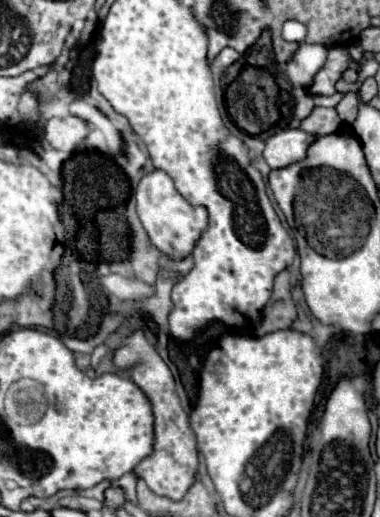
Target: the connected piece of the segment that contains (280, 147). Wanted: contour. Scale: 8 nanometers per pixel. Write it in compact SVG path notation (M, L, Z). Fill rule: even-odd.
M280 130L266 140L262 156L270 168L284 168L296 160L302 160L312 140L314 136L302 130Z

